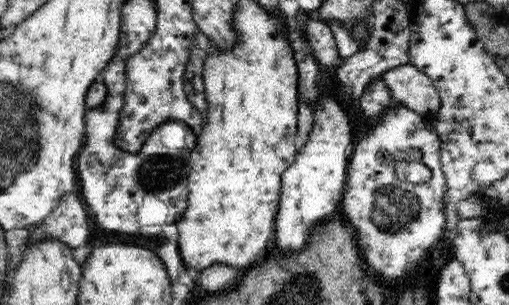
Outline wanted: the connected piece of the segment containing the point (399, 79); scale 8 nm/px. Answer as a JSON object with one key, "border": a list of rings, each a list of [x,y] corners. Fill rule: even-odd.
{"border":[[[412,64],[402,65],[380,77],[399,103],[427,116],[440,106],[440,97],[432,79]]]}

